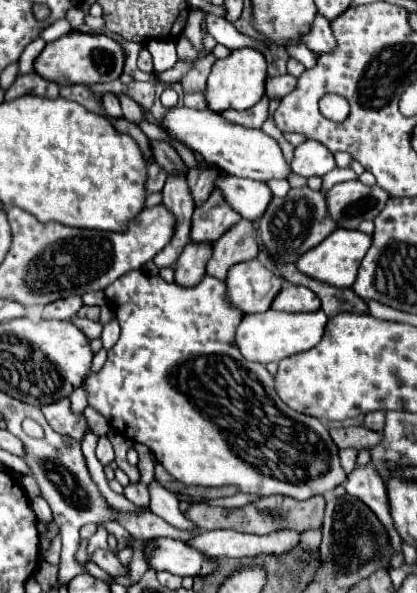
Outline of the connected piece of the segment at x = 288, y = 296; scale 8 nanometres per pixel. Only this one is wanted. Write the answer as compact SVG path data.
M285 286L273 306L273 310L283 310L283 312L315 312L321 308L321 302L317 294L313 294L309 288L303 286Z

